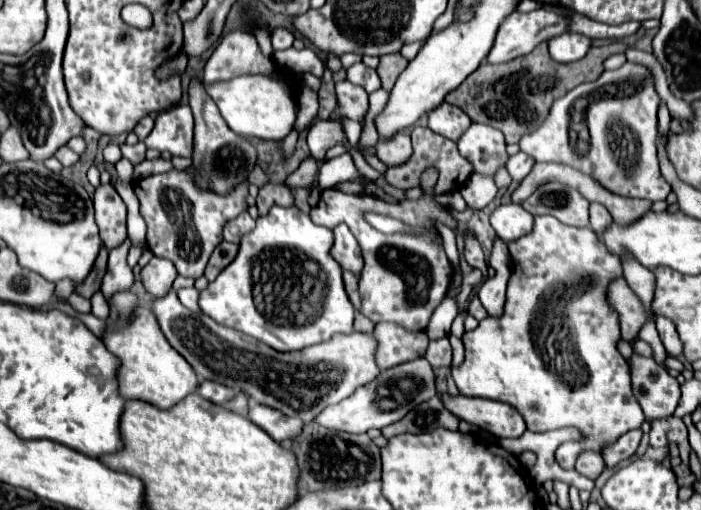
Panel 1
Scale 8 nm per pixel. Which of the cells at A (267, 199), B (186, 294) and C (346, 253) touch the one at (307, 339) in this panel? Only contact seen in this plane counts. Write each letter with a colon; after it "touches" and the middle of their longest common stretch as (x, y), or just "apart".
A: touches (276, 204)
B: touches (197, 302)
C: touches (331, 253)

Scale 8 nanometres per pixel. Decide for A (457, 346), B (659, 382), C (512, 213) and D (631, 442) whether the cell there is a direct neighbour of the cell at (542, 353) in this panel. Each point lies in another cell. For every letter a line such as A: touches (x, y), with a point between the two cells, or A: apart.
A: touches (464, 354)
B: touches (632, 391)
C: touches (524, 234)
D: touches (619, 436)

